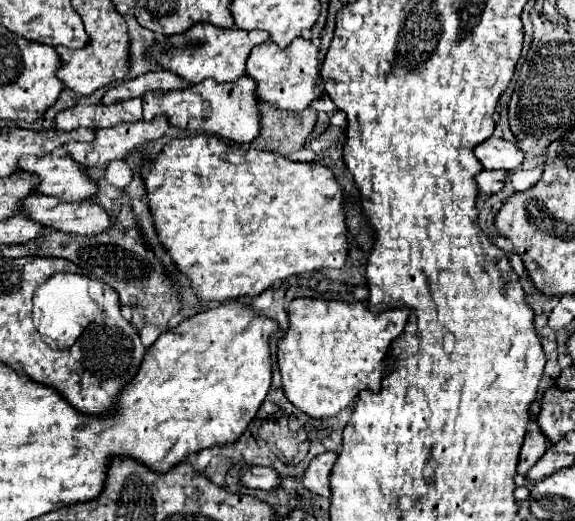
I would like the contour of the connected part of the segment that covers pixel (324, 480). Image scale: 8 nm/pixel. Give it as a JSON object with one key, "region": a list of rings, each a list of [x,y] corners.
{"region":[[[324,452],[316,456],[304,474],[304,480],[302,480],[304,488],[318,496],[330,498],[330,472],[336,458],[338,458],[336,452]]]}

